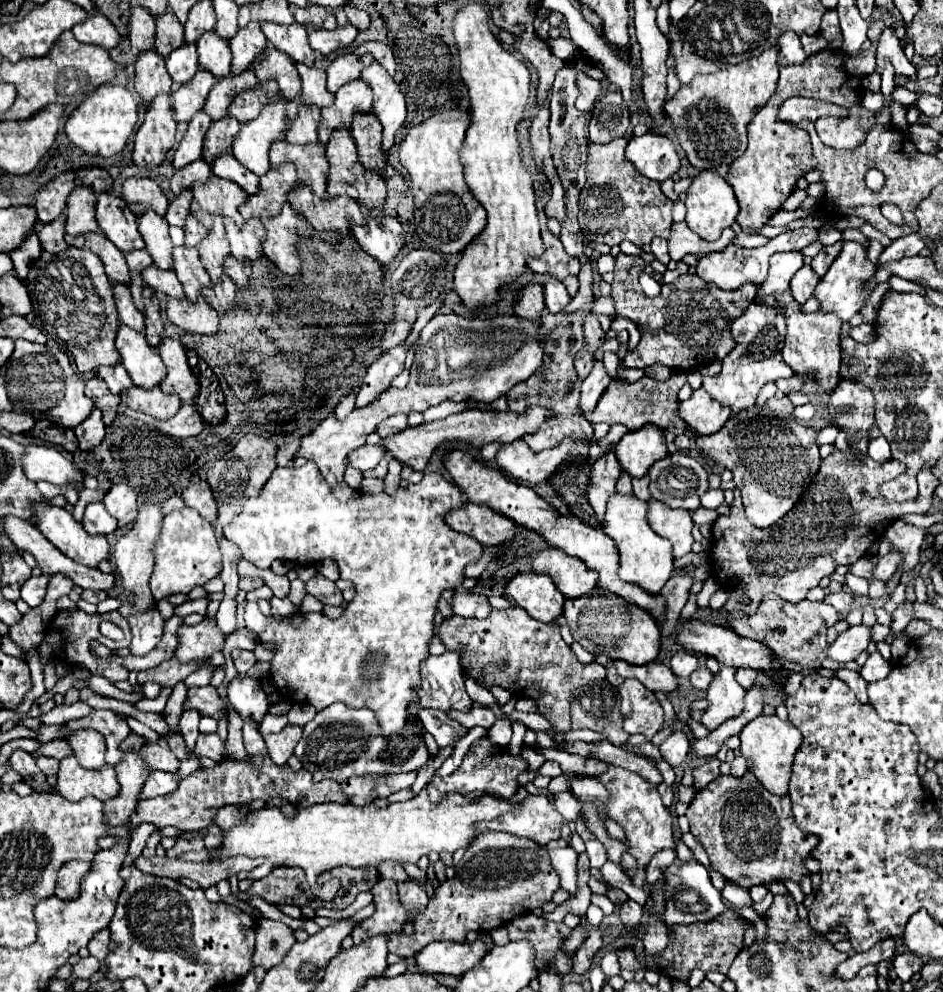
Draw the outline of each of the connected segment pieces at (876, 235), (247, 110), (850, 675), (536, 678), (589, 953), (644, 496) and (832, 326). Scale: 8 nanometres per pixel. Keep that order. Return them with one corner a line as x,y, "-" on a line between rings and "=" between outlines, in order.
865,223
862,227
860,227
860,231
862,231
864,236
878,240
884,247
891,244
891,240
888,238
888,236
876,230
868,223
=
262,83
254,91
244,91
242,95
238,95
234,99
234,103
230,105
228,115
240,123
252,121
260,115
262,107
268,105
276,97
278,97
276,83
=
838,669
838,671
836,671
836,677
842,679
842,681
854,691
854,695
856,695
856,699
858,699
860,703
870,703
868,693
866,693
868,683
866,683
856,671
850,671
850,669
=
520,607
492,611
490,619
450,617
440,625
440,639
446,649
460,653
460,665
474,681
482,673
484,687
502,687
514,697
534,699
542,717
550,721
556,733
570,731
570,697
574,689
602,681
606,669
598,663
580,663
572,649
560,637
556,623
532,619
=
582,917
582,925
588,929
588,939
582,943
582,947
574,953
572,957
572,971
578,975
588,973
590,965
592,965
592,957
596,955
596,951
602,947
602,935
598,927
592,927
584,917
=
648,475
640,477
640,479
632,479
632,485
634,485
634,495
642,501
648,501
650,499
650,491
648,491
=
790,291
786,293
776,293
776,295
768,295
768,297
758,297
760,303
770,305
770,307
780,307
786,313
786,339
784,339
784,361
792,367
792,371
796,375
812,375
814,371
818,371
818,395
824,397
828,395
826,391
834,389
838,383
838,369
840,369
840,327
842,321
838,319
838,315
834,313
802,313
800,305
796,303
796,299
792,297

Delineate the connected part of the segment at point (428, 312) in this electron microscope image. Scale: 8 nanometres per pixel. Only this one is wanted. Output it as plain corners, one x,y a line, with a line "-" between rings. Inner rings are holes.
442,293
442,295
440,295
440,299
438,299
436,303
432,303
432,307
426,307
426,309
418,311
418,317
416,322
414,323
413,330
405,342
406,351
409,351
415,341
419,338
422,329
430,320
430,317
432,317
432,315
434,315
434,313
436,313
436,311
440,309
440,305
442,305
444,297
446,297
446,293

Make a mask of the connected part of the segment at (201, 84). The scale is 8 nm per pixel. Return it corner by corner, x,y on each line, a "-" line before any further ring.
198,71
190,83
178,87
172,93
170,105
172,105
172,115
176,123
190,123
190,119
198,111
202,111
214,81
216,79
212,75
206,75
206,71

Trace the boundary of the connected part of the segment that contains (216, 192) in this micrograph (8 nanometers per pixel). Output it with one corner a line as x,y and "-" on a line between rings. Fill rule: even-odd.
210,177
206,183
196,183
194,189
194,199
192,199
192,215
204,225
212,227
212,215
222,215
234,219
238,227
244,225
244,219
240,215
240,205
246,201
246,193
234,185
226,183
226,179
216,179

